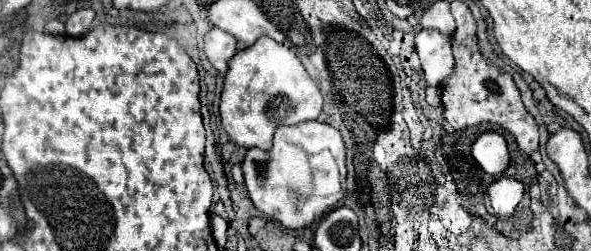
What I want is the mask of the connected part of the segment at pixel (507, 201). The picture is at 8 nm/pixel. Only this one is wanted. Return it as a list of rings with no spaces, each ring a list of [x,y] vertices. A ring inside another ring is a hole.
[[[500,177],[498,181],[494,181],[488,187],[488,197],[490,197],[494,213],[502,219],[508,219],[514,213],[516,205],[522,201],[524,191],[526,191],[526,187],[518,179]]]

